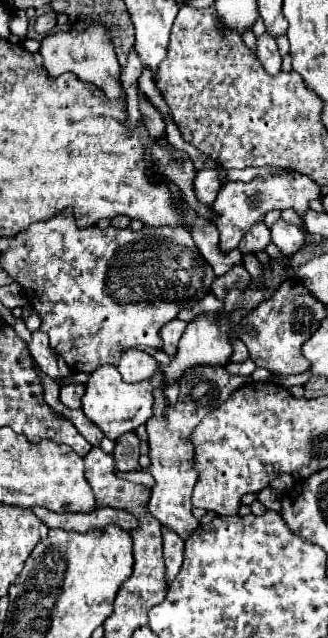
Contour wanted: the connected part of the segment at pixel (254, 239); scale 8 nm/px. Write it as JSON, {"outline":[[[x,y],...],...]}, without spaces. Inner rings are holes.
{"outline":[[[258,223],[258,225],[254,225],[248,233],[246,233],[246,237],[242,237],[242,241],[240,241],[240,251],[244,253],[244,255],[248,255],[248,253],[252,253],[252,255],[256,255],[256,253],[260,253],[260,251],[266,251],[266,247],[268,247],[268,243],[272,241],[272,237],[270,237],[270,229],[264,225],[264,223]]]}

